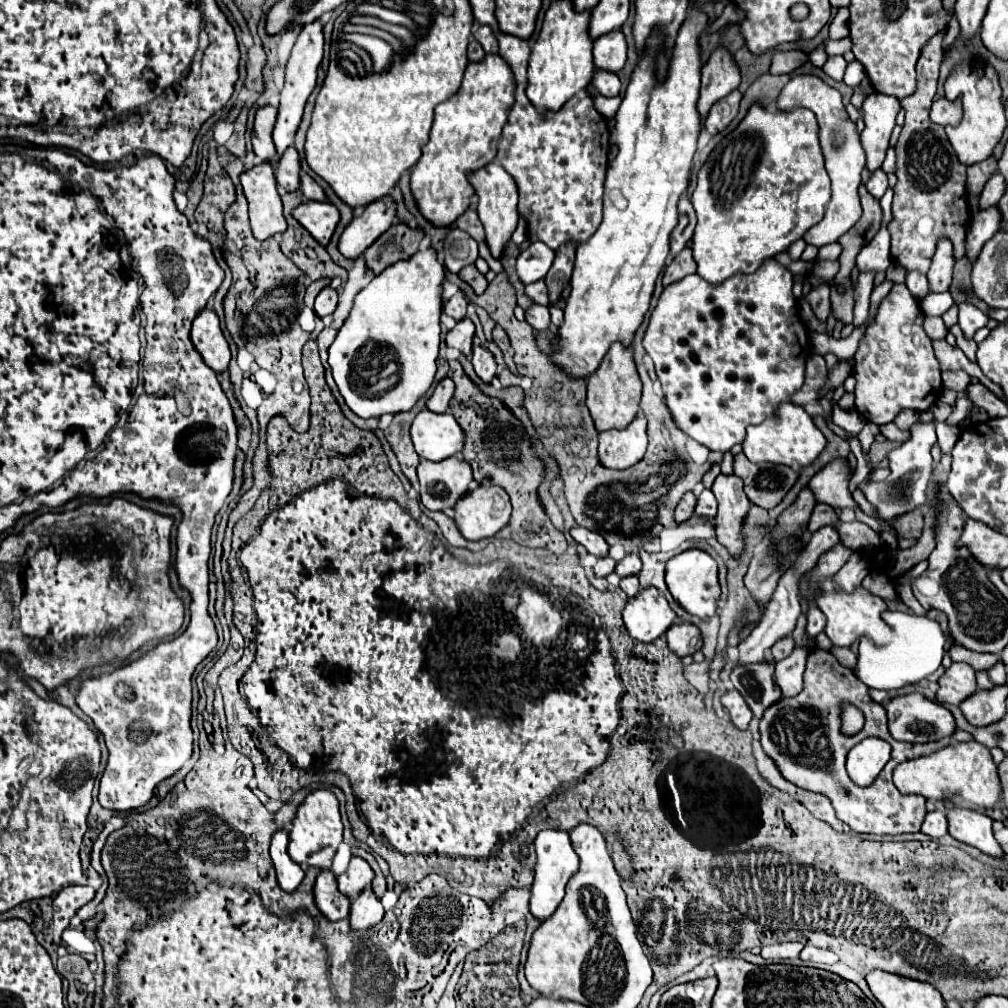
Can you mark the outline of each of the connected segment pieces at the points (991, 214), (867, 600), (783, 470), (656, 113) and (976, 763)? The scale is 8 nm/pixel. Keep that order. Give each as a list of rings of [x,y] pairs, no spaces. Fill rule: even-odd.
[[[987,208],[973,216],[967,228],[967,242],[965,242],[965,258],[969,258],[969,262],[977,260],[985,242],[999,230],[999,222],[1001,214],[997,208]]]
[[[857,586],[853,592],[845,590],[829,590],[821,592],[817,598],[819,610],[825,614],[827,624],[825,624],[825,634],[833,642],[833,646],[851,646],[859,636],[867,634],[873,642],[889,642],[891,630],[887,630],[887,624],[881,620],[881,614],[887,610],[887,604],[883,598],[871,594],[863,586]]]
[[[743,452],[735,456],[733,468],[735,476],[739,476],[745,484],[749,502],[767,510],[775,508],[799,478],[799,472],[789,466],[769,462],[753,464]]]
[[[691,2],[687,20],[675,40],[669,76],[661,84],[657,84],[653,72],[661,38],[651,36],[617,110],[611,144],[619,148],[619,154],[607,170],[603,222],[587,242],[577,246],[571,294],[565,302],[563,322],[555,332],[557,344],[551,354],[551,362],[569,378],[589,378],[613,342],[629,348],[649,310],[655,280],[665,268],[669,234],[677,222],[677,202],[687,190],[687,176],[701,130],[695,102],[701,82],[699,36],[705,28],[707,16],[699,10],[699,4]],[[575,358],[585,364],[575,364]]]
[[[977,740],[953,742],[943,750],[901,762],[893,770],[893,784],[901,794],[919,794],[927,800],[945,800],[951,806],[981,810],[993,808],[1001,794],[1001,782],[991,752]]]

